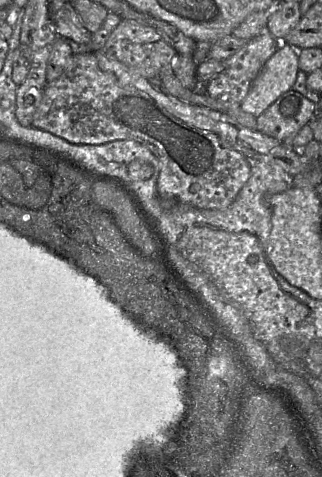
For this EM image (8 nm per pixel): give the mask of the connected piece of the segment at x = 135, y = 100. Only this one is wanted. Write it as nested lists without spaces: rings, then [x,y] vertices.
[[[94,52],[73,54],[63,73],[57,79],[47,82],[34,113],[32,126],[76,144],[104,144],[129,139],[143,144],[160,163],[157,192],[162,201],[178,201],[200,209],[224,209],[233,203],[250,177],[250,164],[242,154],[223,147],[214,133],[179,119],[147,92],[123,86],[114,75],[101,69]]]

